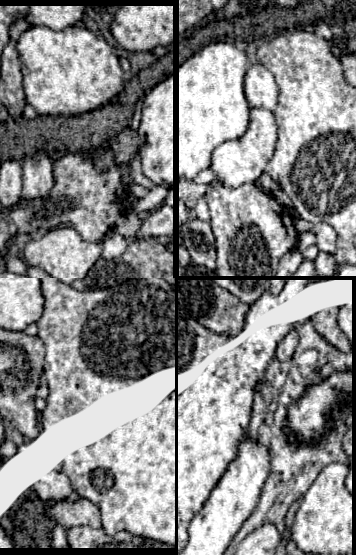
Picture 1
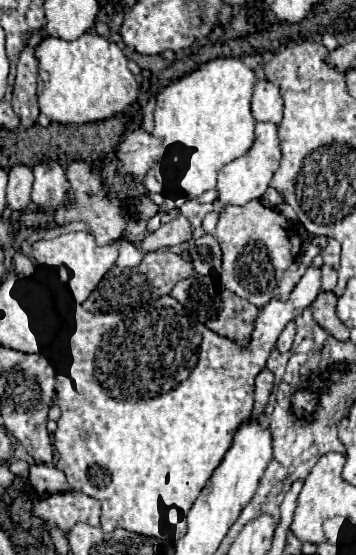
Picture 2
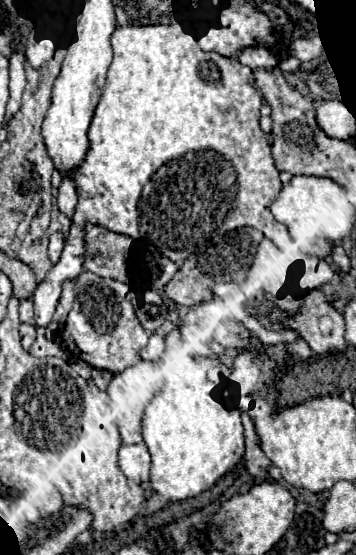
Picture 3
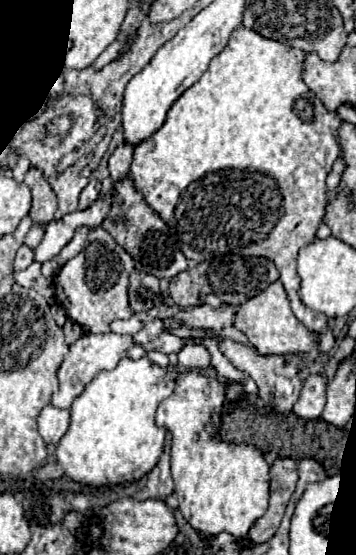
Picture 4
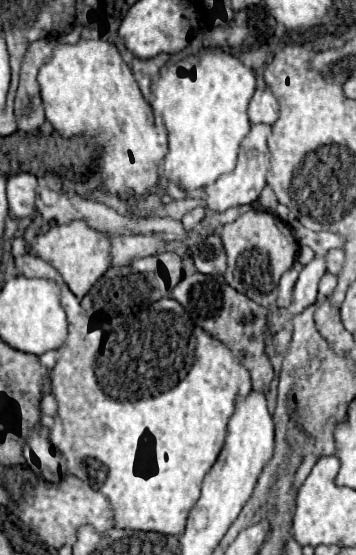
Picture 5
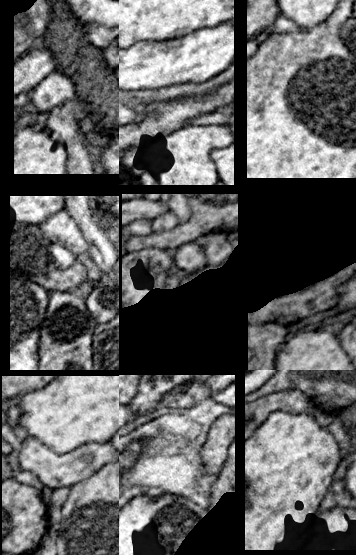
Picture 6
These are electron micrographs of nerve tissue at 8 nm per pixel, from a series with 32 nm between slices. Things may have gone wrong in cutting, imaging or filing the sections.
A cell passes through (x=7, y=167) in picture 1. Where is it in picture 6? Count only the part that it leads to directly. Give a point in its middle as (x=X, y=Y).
(x=57, y=90)

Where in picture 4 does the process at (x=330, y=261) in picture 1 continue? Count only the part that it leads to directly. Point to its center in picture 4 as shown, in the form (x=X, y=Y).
(x=33, y=237)

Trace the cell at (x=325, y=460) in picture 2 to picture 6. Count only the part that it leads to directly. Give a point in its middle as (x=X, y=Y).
(x=179, y=164)

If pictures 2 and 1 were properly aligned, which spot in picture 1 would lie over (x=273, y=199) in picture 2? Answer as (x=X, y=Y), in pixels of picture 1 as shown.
(x=267, y=185)

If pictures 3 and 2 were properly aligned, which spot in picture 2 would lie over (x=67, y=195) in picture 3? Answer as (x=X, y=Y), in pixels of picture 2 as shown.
(x=263, y=385)

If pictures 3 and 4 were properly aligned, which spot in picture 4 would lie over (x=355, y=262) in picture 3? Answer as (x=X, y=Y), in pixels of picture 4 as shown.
(x=338, y=344)

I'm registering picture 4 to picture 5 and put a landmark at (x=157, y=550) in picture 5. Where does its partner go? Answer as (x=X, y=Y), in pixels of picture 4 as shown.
(x=264, y=18)

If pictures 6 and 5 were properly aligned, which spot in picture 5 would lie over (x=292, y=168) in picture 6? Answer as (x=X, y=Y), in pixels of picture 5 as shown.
(x=171, y=434)

